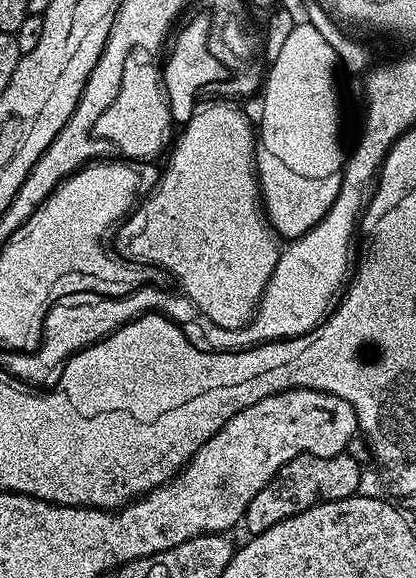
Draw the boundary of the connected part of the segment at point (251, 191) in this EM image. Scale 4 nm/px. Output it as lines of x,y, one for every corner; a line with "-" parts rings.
214,100
211,106
195,109
190,115
190,121
181,127
182,135
173,143
169,151
170,163
166,166
166,171
162,170
160,177
157,179
155,190
152,192
149,204
142,207
141,213
130,225
122,230
121,243
126,247
128,252
144,258
150,258
151,261
162,262
163,265
170,266
172,270
177,270
181,275
182,282
186,284
185,297
194,300
197,303
198,313
203,318
212,320
214,327
222,331
242,332
246,326
249,327
254,321
254,313
258,310
258,305
262,299
264,288
272,276
272,272
278,263
280,253
280,238
274,233
274,228
270,224
270,219
266,216
263,199
258,198
258,174
254,171
254,150
256,154
256,126
250,123
250,118
242,110
237,110
237,105
231,104
226,100

